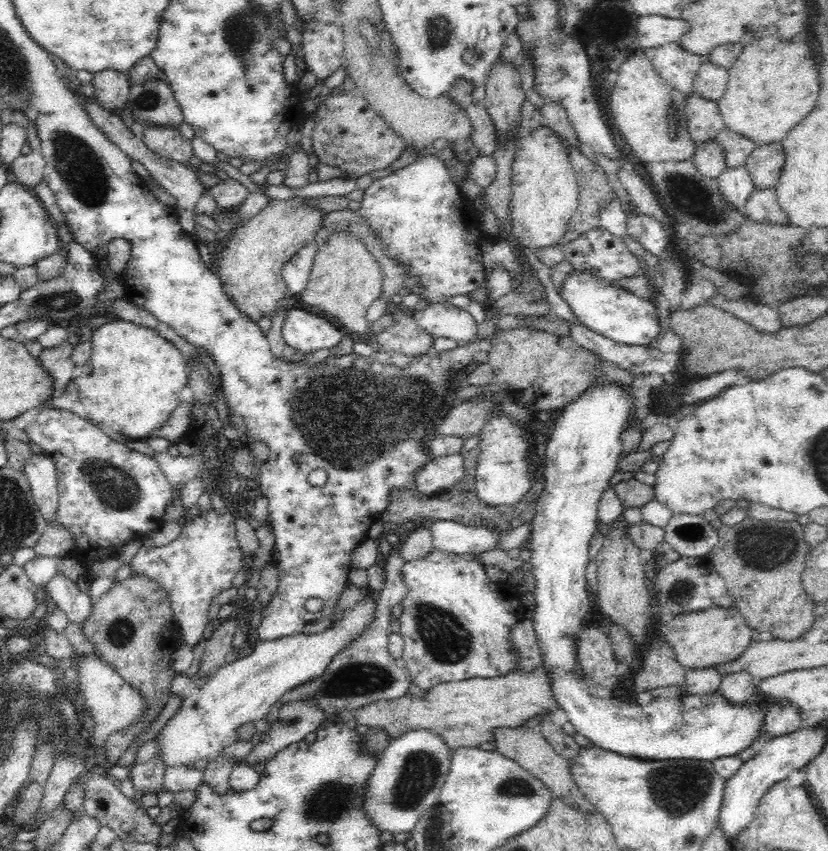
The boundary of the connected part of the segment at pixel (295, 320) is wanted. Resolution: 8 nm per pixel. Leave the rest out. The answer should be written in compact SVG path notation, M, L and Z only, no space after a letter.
M291 308L284 316L282 335L286 346L303 354L336 347L346 339L340 325L308 308Z

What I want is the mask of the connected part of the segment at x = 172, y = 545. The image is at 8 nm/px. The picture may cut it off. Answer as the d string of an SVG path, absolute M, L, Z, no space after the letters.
M210 505L199 515L186 521L178 537L165 546L142 545L132 557L132 574L144 575L158 581L170 595L172 613L176 615L178 630L190 646L202 640L208 622L208 608L212 598L232 587L232 579L244 566L243 552L236 540L235 517L232 512L216 512Z

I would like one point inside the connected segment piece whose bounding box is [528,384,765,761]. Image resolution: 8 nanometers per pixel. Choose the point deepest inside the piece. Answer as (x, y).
(582, 452)

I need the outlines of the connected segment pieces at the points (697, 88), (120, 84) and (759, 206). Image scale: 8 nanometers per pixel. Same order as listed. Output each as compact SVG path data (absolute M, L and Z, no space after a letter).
M705 60L695 76L693 92L700 97L718 102L725 93L729 70Z
M114 69L101 70L93 74L93 100L104 109L119 113L127 104L131 84L128 72Z
M755 189L742 212L749 220L758 223L789 225L788 216L777 202L774 189Z

